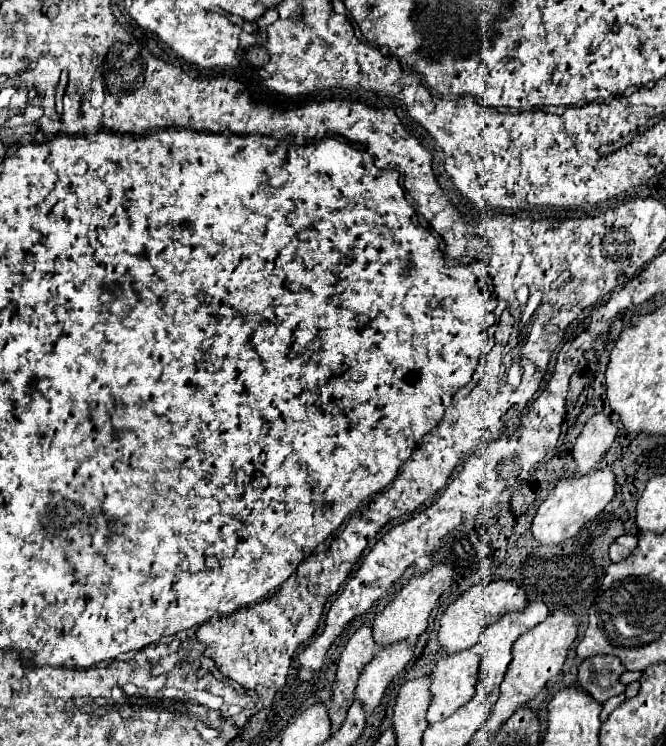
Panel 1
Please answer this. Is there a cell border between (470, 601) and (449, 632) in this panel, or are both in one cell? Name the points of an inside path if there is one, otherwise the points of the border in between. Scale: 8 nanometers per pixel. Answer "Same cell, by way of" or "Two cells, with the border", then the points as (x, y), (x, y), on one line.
Same cell, by way of (459, 619)

